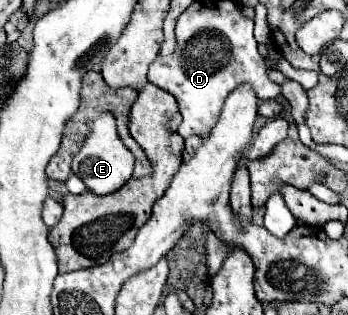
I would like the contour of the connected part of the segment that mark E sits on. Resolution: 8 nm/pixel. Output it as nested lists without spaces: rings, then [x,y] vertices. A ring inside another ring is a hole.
[[[101,113],[93,123],[91,131],[79,149],[79,153],[73,157],[73,173],[85,183],[85,187],[95,193],[95,195],[109,195],[121,189],[133,173],[133,155],[127,147],[123,147],[117,127],[115,127],[115,117],[111,113]]]

